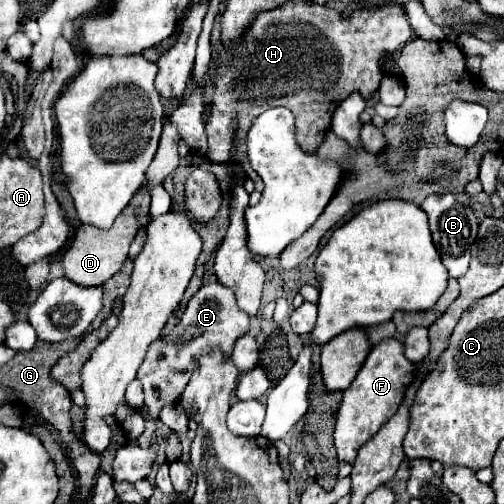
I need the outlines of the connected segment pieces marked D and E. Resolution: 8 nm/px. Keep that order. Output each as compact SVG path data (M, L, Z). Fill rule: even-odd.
M140 188L134 198L128 202L128 206L122 210L122 214L116 218L114 226L110 230L100 230L94 226L80 226L72 246L66 250L64 258L62 258L62 266L64 266L64 274L72 280L78 282L80 286L100 286L104 284L108 278L112 278L122 264L128 258L128 248L136 236L136 232L142 226L150 224L150 192Z
M212 282L204 284L188 302L180 324L168 334L168 338L158 338L150 344L148 354L138 368L138 380L144 386L144 412L150 418L158 418L164 406L178 404L180 392L186 388L190 374L198 366L198 358L208 354L214 346L220 346L224 354L232 354L234 342L244 336L250 328L250 316L238 308L232 290Z

